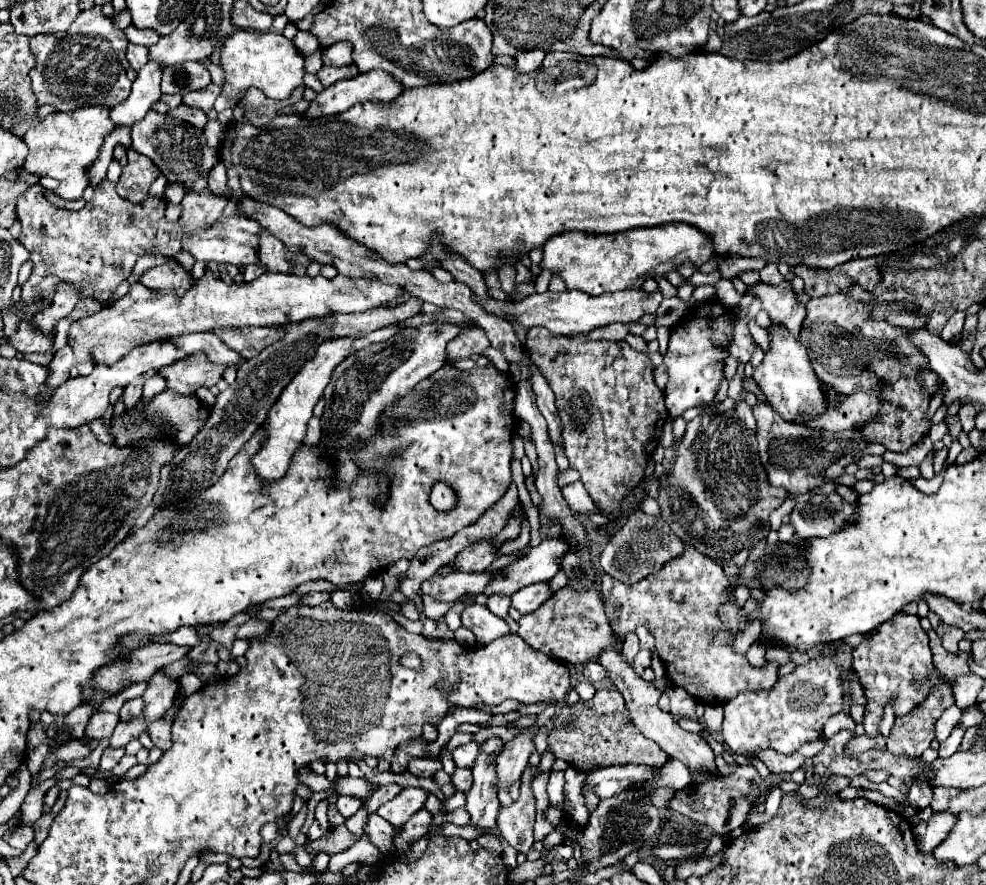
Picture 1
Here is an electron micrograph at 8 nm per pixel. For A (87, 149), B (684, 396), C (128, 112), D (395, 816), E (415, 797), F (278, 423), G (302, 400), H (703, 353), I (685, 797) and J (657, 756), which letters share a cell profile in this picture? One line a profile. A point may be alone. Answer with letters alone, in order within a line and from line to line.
A
B H
C
D E
F G
I
J

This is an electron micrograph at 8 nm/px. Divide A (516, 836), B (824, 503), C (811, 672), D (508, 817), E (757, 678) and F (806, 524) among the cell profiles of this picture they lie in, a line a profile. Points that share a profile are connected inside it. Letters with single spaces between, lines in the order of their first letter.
A D
B F
C
E

